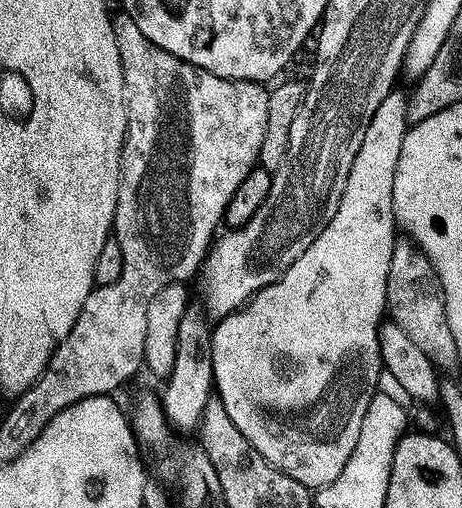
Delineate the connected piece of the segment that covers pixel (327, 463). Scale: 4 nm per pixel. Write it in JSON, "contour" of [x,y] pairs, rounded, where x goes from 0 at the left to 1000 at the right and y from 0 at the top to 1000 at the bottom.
{"contour":[[[846,179],[831,203],[814,211],[814,226],[805,226],[805,242],[788,258],[779,297],[762,313],[762,337],[753,337],[753,360],[745,360],[727,423],[701,455],[675,470],[649,510],[613,533],[608,549],[571,565],[522,608],[478,626],[459,648],[470,787],[485,793],[519,856],[589,919],[632,935],[641,951],[658,951],[673,967],[736,943],[745,911],[771,888],[797,793],[820,772],[818,748],[831,742],[818,652],[838,614],[835,551],[857,472],[848,352],[857,352],[857,321],[883,252],[883,191],[877,181],[861,181]]]}

